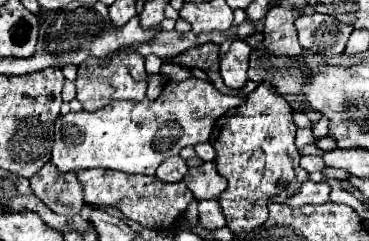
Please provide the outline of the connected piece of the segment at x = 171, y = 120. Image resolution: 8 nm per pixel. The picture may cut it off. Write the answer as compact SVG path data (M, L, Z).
M192 77L180 83L166 83L156 101L112 101L94 113L72 111L56 121L52 163L60 173L102 167L124 173L154 175L158 165L164 159L178 155L182 147L208 141L210 131L220 115L226 115L230 109L240 105L240 97L224 95L214 89L210 81Z

